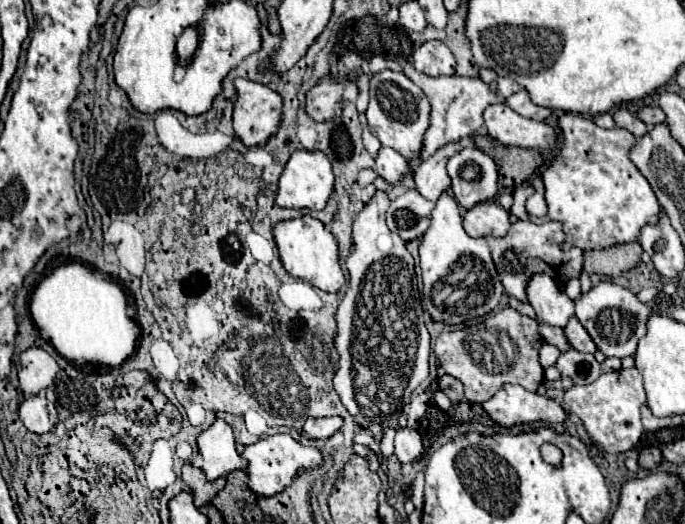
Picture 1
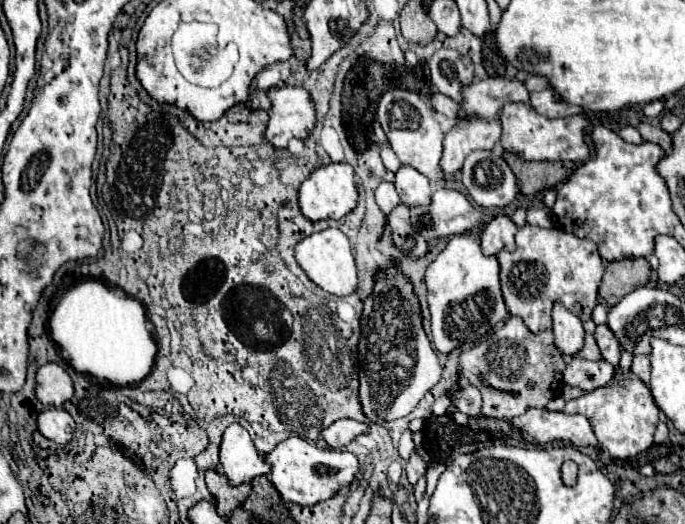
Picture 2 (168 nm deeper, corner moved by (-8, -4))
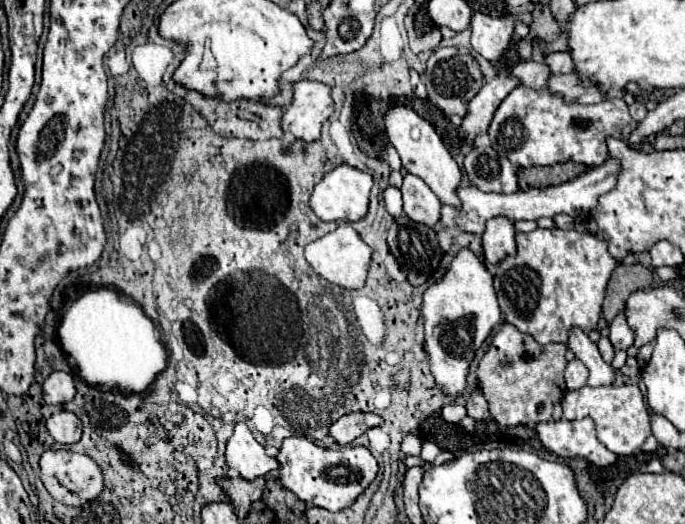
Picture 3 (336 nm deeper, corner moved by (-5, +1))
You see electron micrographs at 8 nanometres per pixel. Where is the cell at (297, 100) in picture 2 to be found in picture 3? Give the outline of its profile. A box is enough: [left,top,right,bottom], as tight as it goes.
[281,80,333,142]

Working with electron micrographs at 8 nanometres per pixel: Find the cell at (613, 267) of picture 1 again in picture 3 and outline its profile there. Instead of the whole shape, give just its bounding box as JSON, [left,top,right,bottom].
[603,264,653,322]

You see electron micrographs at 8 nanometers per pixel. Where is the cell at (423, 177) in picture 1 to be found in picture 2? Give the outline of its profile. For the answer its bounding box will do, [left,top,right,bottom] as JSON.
[440,115,500,177]

